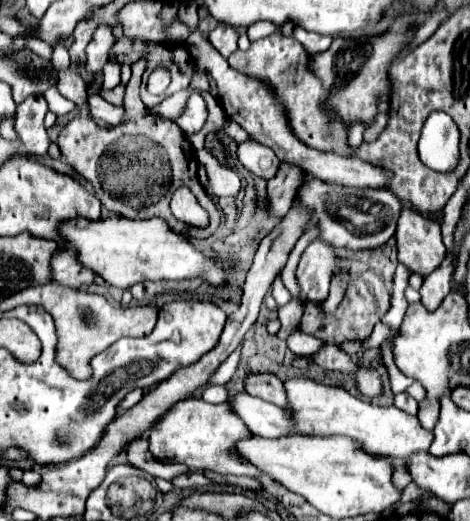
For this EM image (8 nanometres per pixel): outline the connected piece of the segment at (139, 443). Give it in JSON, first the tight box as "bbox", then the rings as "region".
{"bbox":[126,436,188,480],"region":[[[140,436],[128,444],[126,464],[136,466],[138,470],[144,470],[152,476],[160,476],[164,480],[170,480],[176,474],[188,470],[184,464],[162,464],[158,458],[152,458],[152,452],[148,450],[148,436]]]}

